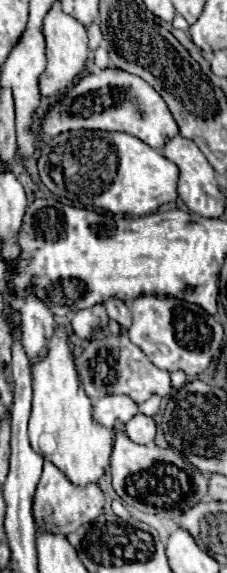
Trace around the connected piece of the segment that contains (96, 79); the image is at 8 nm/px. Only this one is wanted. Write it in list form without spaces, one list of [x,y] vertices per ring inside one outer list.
[[[111,67],[83,73],[79,81],[65,93],[65,97],[47,109],[41,127],[47,137],[77,129],[123,131],[145,141],[153,149],[163,147],[167,139],[179,133],[179,127],[173,121],[163,97],[149,83],[137,75],[129,75],[127,71]]]

